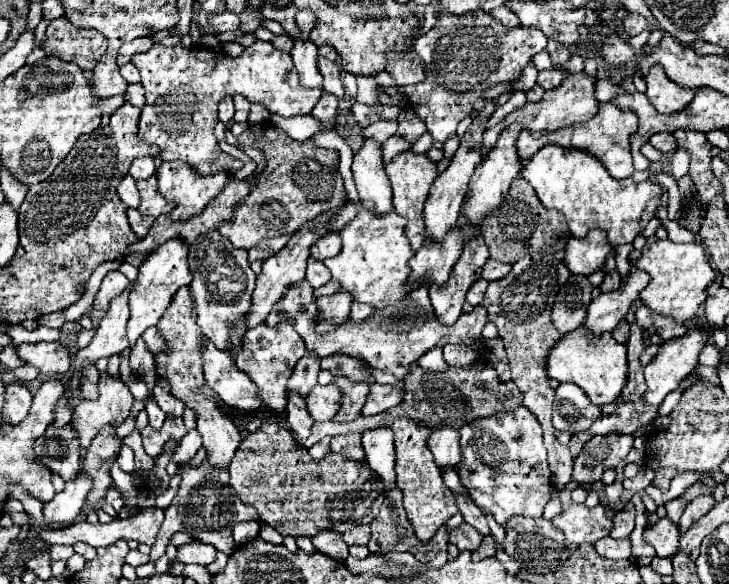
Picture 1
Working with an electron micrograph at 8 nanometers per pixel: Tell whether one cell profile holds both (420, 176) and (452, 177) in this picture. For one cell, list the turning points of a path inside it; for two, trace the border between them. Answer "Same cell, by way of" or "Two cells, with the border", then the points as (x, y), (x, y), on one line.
Two cells, with the border (427, 238), (426, 224), (423, 216), (424, 207), (431, 186), (433, 185), (433, 182), (438, 178), (439, 174)

